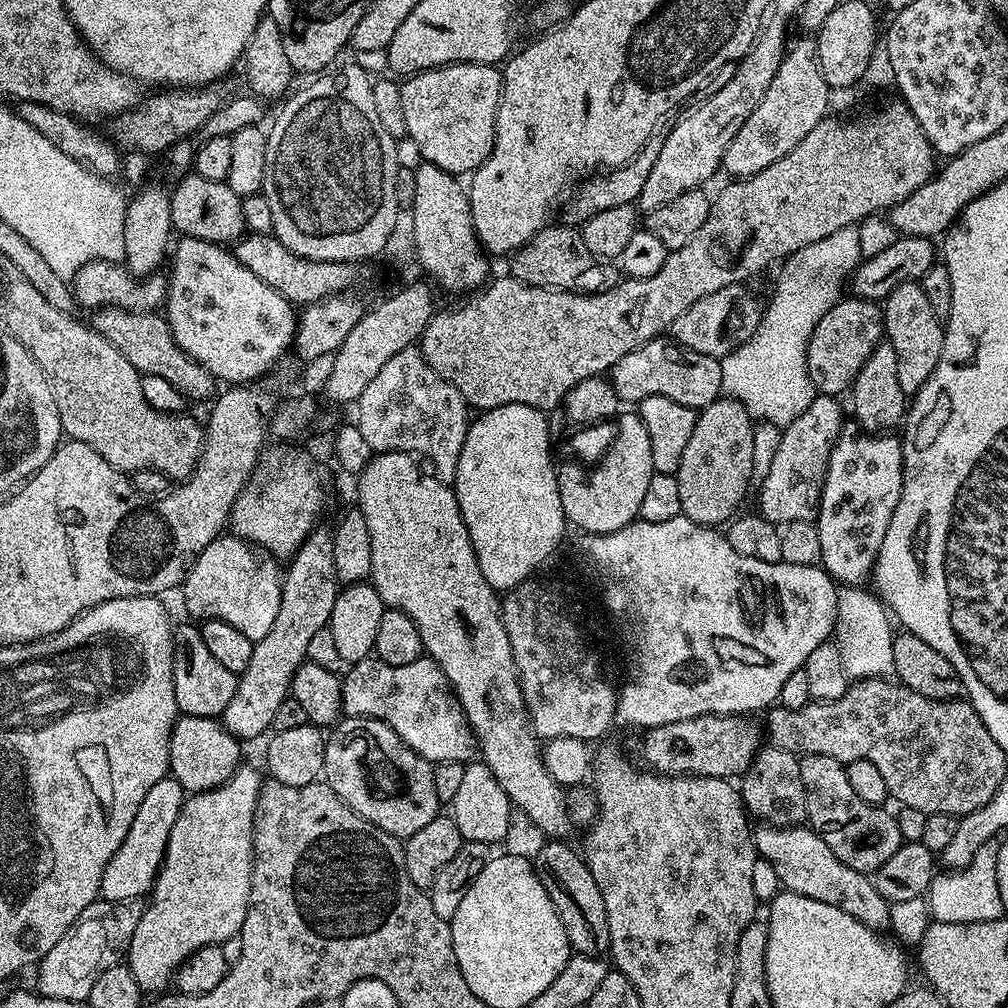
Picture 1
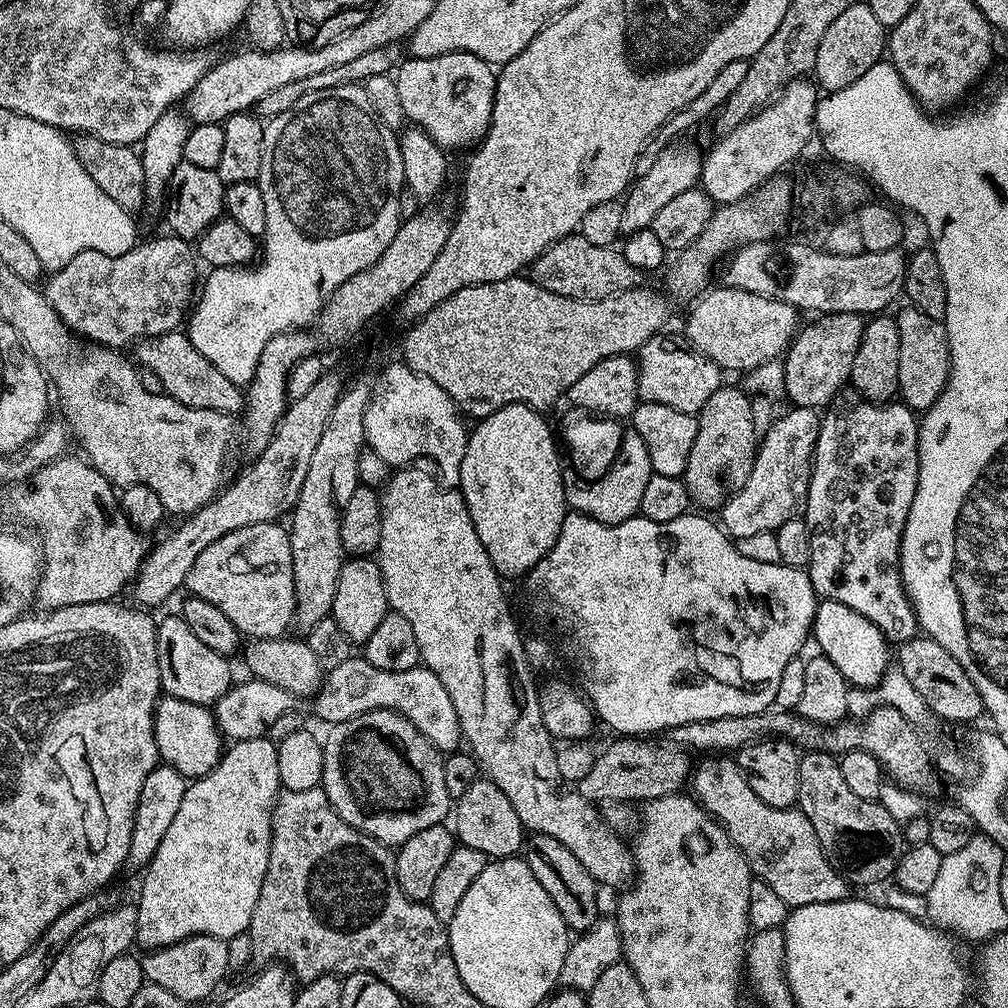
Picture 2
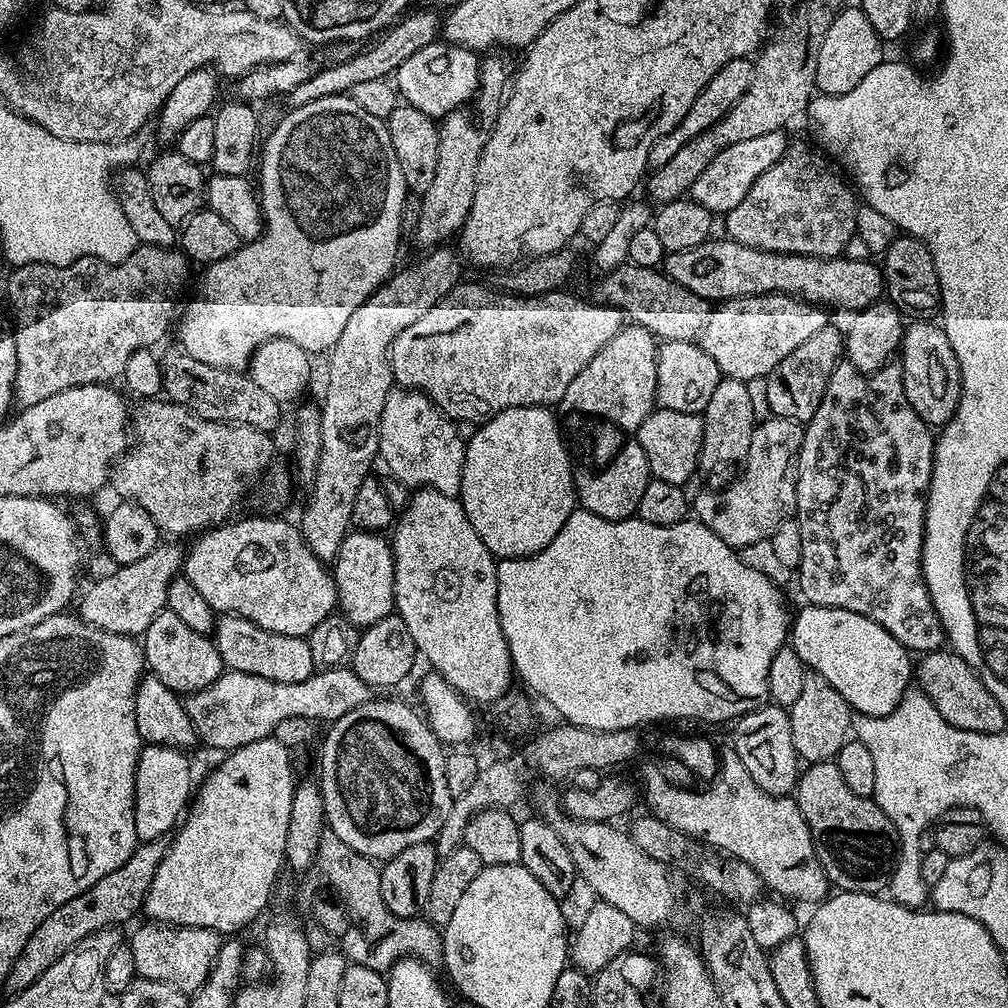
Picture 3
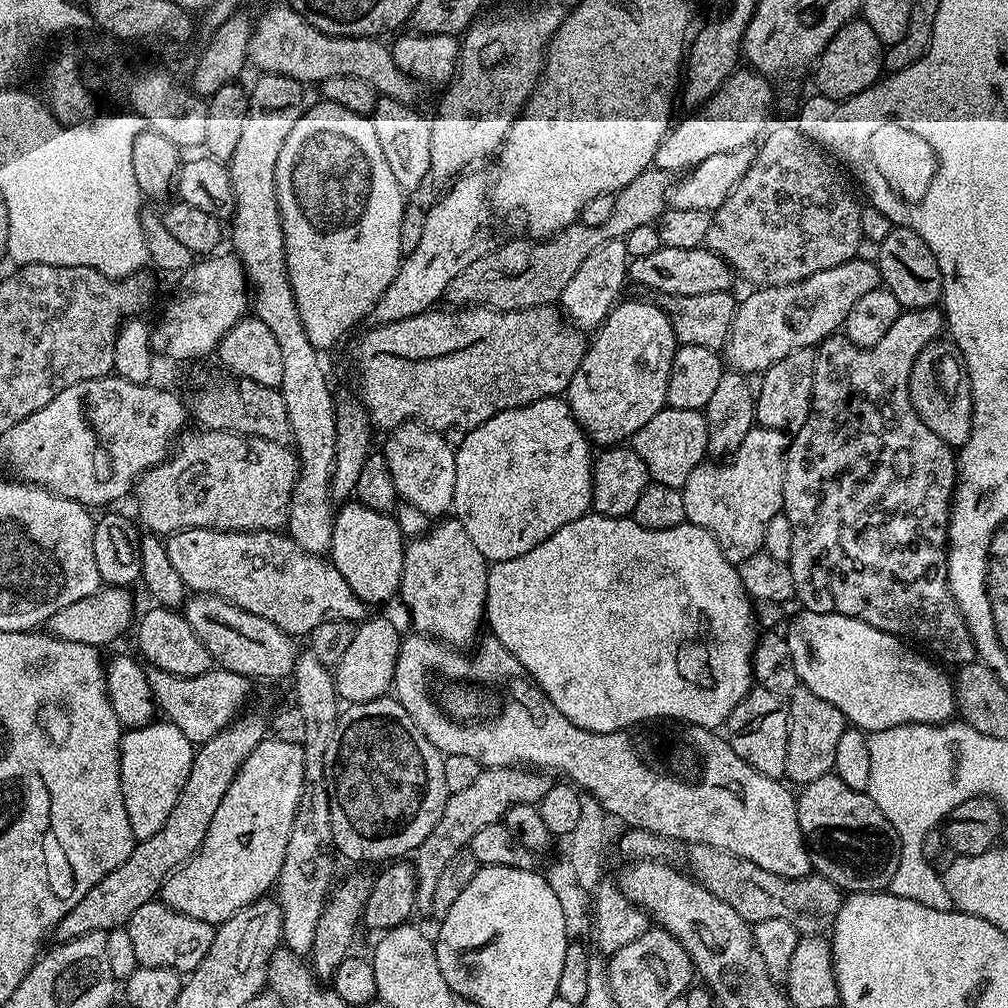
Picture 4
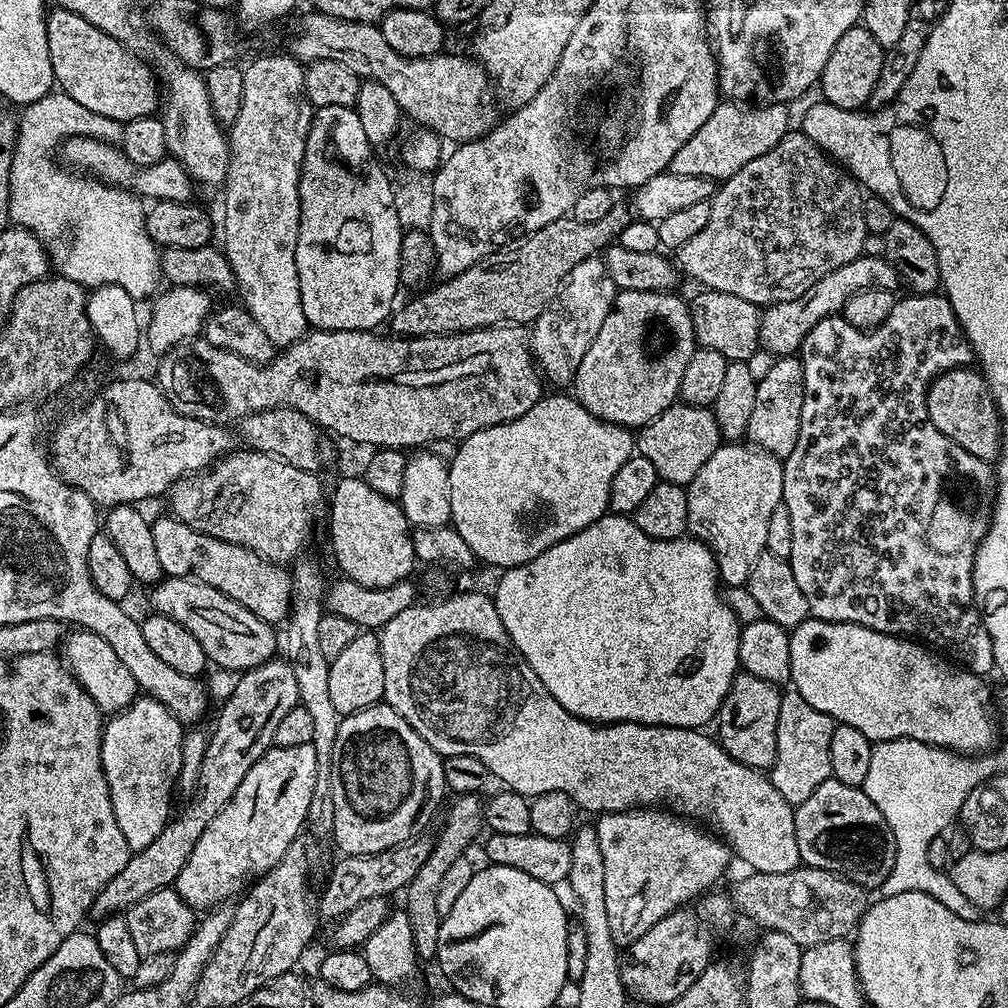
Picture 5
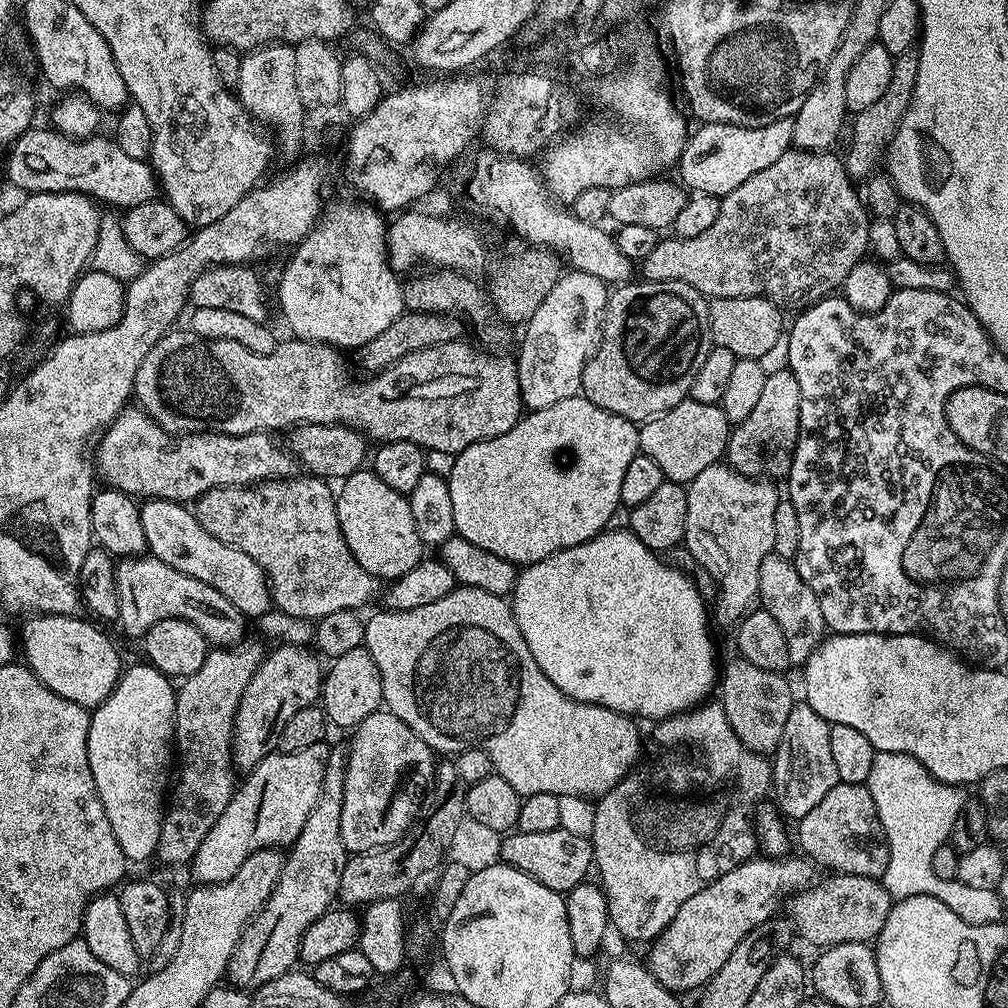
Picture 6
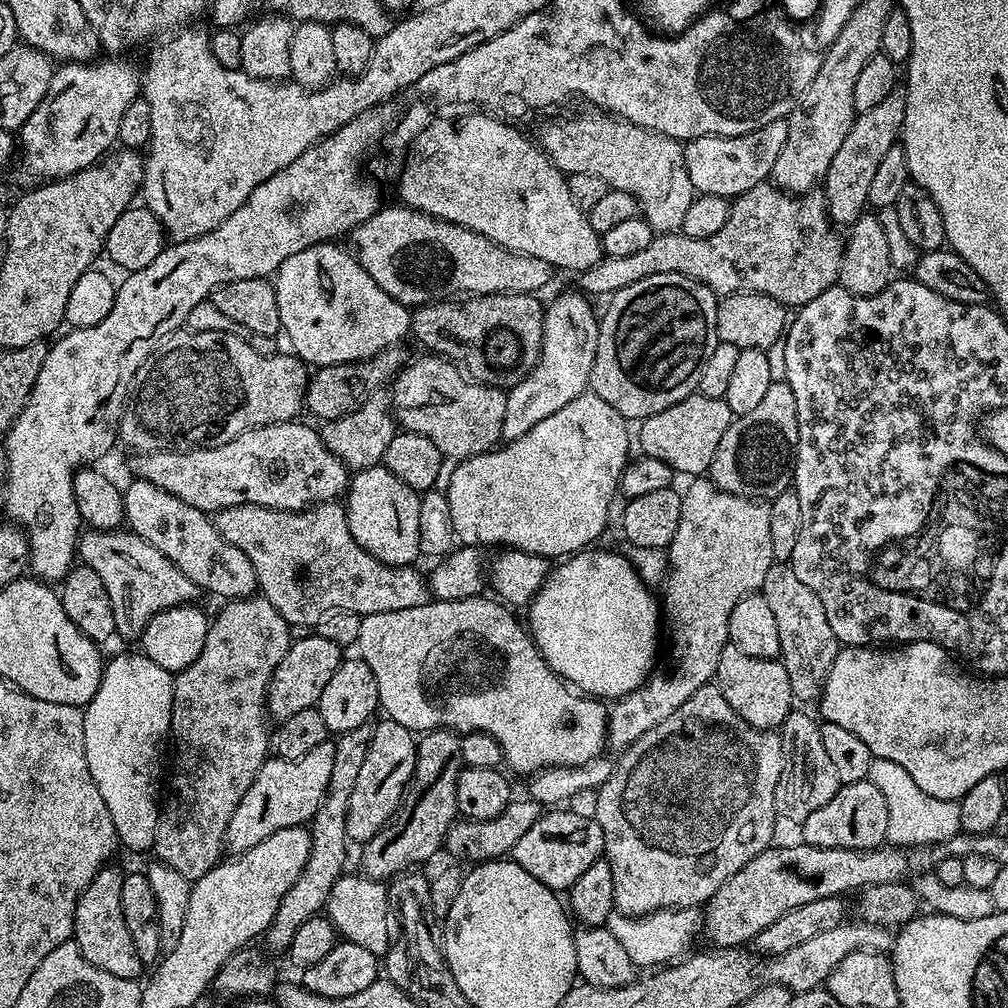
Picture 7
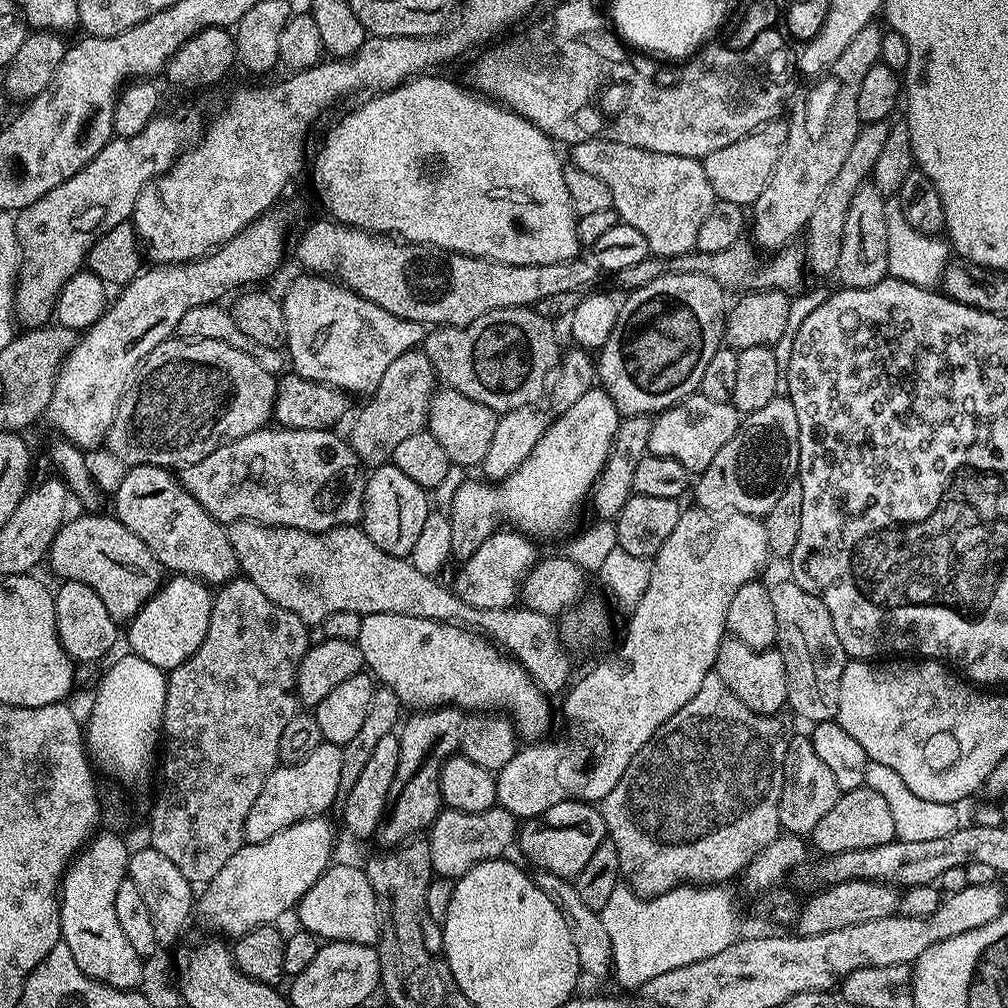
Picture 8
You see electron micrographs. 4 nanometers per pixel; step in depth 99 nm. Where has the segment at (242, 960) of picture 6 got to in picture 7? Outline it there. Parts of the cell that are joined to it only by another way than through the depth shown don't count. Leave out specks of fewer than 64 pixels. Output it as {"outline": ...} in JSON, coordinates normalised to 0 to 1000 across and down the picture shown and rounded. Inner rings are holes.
{"outline":[[[364,717],[332,731],[331,764],[327,764],[325,783],[308,814],[308,851],[300,867],[296,867],[296,875],[292,875],[284,891],[280,891],[280,899],[276,899],[276,907],[272,907],[270,918],[266,920],[264,934],[266,933],[267,945],[285,945],[288,935],[292,935],[292,927],[296,927],[296,919],[300,919],[300,915],[314,908],[324,898],[331,875],[335,875],[335,871],[342,868],[341,852],[344,851],[347,840],[343,823],[343,804],[347,800],[347,788],[351,788],[351,780],[355,777],[359,756],[363,756],[363,744],[367,744],[369,724],[370,719]]]}

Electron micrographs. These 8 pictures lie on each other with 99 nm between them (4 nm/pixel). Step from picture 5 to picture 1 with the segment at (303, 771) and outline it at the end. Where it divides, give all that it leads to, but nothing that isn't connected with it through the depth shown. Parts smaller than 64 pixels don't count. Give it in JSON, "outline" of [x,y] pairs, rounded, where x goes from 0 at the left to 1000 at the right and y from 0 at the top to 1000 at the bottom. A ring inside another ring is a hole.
{"outline":[[[242,756],[223,778],[212,784],[188,789],[180,800],[173,815],[173,823],[169,823],[165,847],[163,854],[159,856],[155,876],[151,879],[149,892],[137,920],[133,922],[133,931],[129,931],[125,945],[126,958],[144,985],[158,985],[163,982],[158,980],[163,980],[166,976],[168,979],[181,954],[185,954],[185,950],[188,950],[192,942],[200,942],[200,938],[209,937],[219,938],[224,931],[237,926],[248,895],[252,823],[250,813],[254,807],[259,777],[260,769],[258,770],[257,764]]]}

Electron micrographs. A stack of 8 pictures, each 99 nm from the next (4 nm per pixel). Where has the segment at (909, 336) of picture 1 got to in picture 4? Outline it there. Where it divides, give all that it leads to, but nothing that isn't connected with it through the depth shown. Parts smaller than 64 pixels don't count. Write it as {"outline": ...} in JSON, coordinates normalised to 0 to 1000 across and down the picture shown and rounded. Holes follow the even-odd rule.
{"outline":[[[926,339],[919,342],[903,367],[903,395],[913,410],[915,419],[945,442],[954,442],[964,430],[964,384],[960,366],[948,342],[943,339]]]}

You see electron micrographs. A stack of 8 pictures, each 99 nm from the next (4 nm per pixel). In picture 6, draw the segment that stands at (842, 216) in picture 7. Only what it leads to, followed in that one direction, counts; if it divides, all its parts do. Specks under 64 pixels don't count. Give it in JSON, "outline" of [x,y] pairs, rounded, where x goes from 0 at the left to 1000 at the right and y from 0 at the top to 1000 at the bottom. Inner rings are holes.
{"outline":[[[908,51],[896,52],[893,56],[888,57],[885,61],[885,68],[883,69],[883,81],[879,84],[879,91],[875,93],[875,97],[871,97],[871,101],[867,101],[867,105],[859,105],[859,109],[848,112],[846,121],[843,123],[843,131],[845,127],[845,136],[841,139],[841,148],[835,151],[837,168],[841,170],[846,180],[857,181],[870,170],[869,162],[874,162],[881,150],[881,143],[885,140],[885,134],[889,131],[889,127],[893,124],[893,119],[899,113],[899,109],[905,100],[907,93],[907,85],[911,81],[911,55]]]}

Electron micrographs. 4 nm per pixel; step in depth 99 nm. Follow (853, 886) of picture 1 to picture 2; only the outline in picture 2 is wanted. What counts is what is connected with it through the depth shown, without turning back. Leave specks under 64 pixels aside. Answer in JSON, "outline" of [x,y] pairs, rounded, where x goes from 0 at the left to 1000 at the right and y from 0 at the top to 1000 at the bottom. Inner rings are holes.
{"outline":[[[706,752],[703,754],[706,755],[696,759],[691,766],[689,763],[685,774],[685,782],[686,778],[688,782],[686,785],[692,797],[705,810],[710,811],[715,819],[722,824],[722,830],[740,851],[749,872],[760,875],[760,879],[764,879],[764,883],[768,883],[768,887],[772,887],[772,891],[776,891],[776,895],[780,895],[783,902],[795,901],[801,897],[842,892],[843,878],[841,874],[822,855],[821,848],[812,835],[812,827],[808,827],[808,819],[804,819],[804,812],[800,812],[800,808],[796,808],[793,801],[760,800],[760,796],[756,796],[756,792],[752,792],[752,788],[748,788],[748,784],[744,784],[744,776],[740,776],[738,766],[729,753]]]}

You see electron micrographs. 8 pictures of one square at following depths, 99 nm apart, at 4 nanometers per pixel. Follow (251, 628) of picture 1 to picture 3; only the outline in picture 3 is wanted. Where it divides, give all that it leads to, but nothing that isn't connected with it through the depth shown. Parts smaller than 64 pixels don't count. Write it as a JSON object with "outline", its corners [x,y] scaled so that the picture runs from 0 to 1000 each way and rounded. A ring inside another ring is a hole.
{"outline":[[[257,511],[247,516],[231,515],[195,531],[190,545],[186,545],[181,569],[196,584],[196,589],[208,597],[215,609],[239,611],[252,617],[252,621],[260,621],[260,625],[268,625],[272,629],[305,633],[315,617],[334,606],[333,578],[329,576],[328,566],[306,545],[291,517],[289,520],[286,516],[278,516],[282,514]]]}

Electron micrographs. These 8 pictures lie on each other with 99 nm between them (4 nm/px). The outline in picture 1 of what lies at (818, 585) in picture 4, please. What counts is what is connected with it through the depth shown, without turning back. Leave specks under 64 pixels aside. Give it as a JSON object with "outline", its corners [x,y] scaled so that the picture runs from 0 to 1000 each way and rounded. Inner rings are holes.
{"outline":[[[848,419],[838,420],[823,446],[821,465],[813,491],[813,507],[809,521],[815,538],[813,560],[833,581],[853,581],[869,563],[871,546],[887,502],[895,490],[897,477],[897,442],[889,431],[858,431]]]}

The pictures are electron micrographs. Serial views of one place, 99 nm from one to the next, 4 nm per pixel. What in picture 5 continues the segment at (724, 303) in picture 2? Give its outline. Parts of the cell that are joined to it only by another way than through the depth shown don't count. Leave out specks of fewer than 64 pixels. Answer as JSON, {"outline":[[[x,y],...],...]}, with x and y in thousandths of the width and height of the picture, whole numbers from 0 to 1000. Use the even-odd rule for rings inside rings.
{"outline":[[[856,253],[847,256],[847,260],[839,260],[839,264],[831,264],[831,268],[808,280],[808,284],[804,284],[800,292],[759,305],[754,314],[755,342],[759,346],[762,344],[764,348],[770,349],[766,351],[771,354],[793,350],[794,344],[798,342],[800,331],[804,331],[804,327],[808,327],[808,323],[812,323],[815,315],[836,311],[843,296],[847,296],[852,290],[860,290],[868,285],[880,290],[889,290],[894,282],[895,277],[891,268],[876,254]]]}

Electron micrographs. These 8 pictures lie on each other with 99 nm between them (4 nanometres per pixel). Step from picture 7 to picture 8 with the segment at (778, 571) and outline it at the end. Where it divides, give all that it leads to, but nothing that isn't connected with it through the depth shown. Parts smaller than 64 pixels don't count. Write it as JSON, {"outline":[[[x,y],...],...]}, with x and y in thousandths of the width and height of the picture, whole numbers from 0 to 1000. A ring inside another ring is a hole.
{"outline":[[[779,573],[765,580],[764,598],[768,600],[768,614],[772,617],[770,639],[780,661],[781,701],[787,702],[796,713],[802,714],[801,716],[829,714],[833,674],[835,665],[841,660],[843,652],[835,645],[835,637],[831,637],[831,629],[827,629],[827,617],[823,613],[823,605],[819,605],[819,601],[811,591],[796,585],[796,581],[792,581],[785,573]]]}

